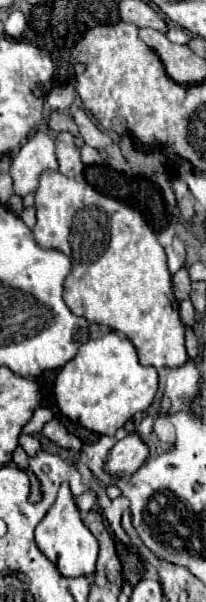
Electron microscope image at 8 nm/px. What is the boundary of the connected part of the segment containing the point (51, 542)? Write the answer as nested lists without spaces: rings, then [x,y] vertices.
[[[63,483],[59,487],[59,495],[57,495],[55,505],[47,511],[47,515],[41,519],[41,523],[35,529],[35,541],[41,549],[41,553],[59,567],[63,577],[81,577],[81,575],[93,575],[95,573],[99,543],[91,535],[91,531],[83,525],[81,513],[75,505],[71,491],[69,491],[69,483]]]

